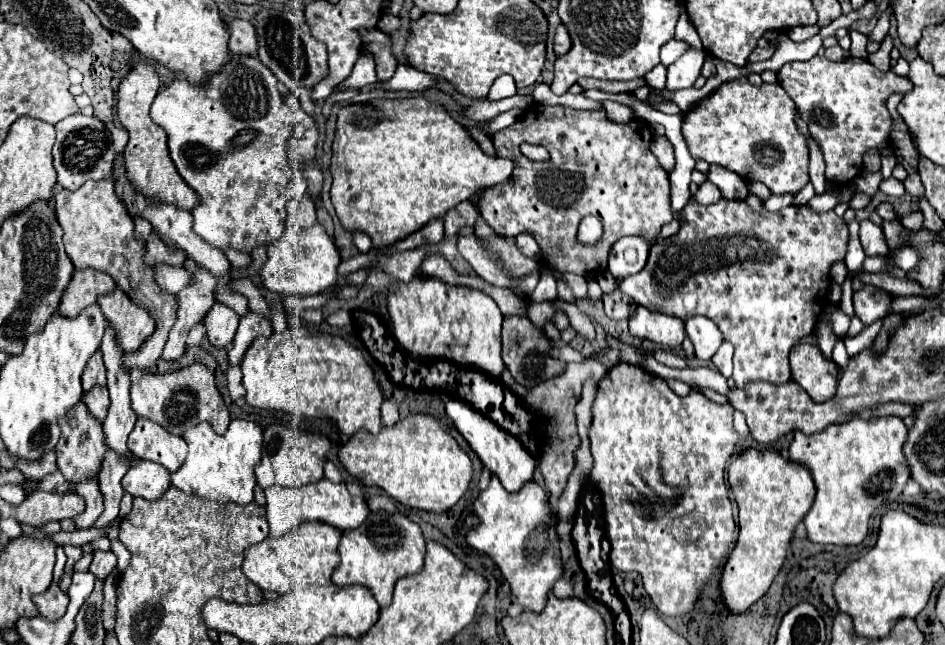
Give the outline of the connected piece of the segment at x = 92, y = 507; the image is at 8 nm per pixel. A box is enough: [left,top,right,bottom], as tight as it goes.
[74,480,104,530]

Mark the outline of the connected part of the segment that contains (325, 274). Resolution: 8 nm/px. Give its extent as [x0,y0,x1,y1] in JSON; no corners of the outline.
[262,220,342,296]

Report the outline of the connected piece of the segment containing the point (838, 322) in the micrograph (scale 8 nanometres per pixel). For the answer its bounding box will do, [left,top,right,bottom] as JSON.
[832,310,850,336]

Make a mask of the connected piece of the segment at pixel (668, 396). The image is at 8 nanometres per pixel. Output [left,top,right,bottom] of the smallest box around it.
[590,362,738,616]

